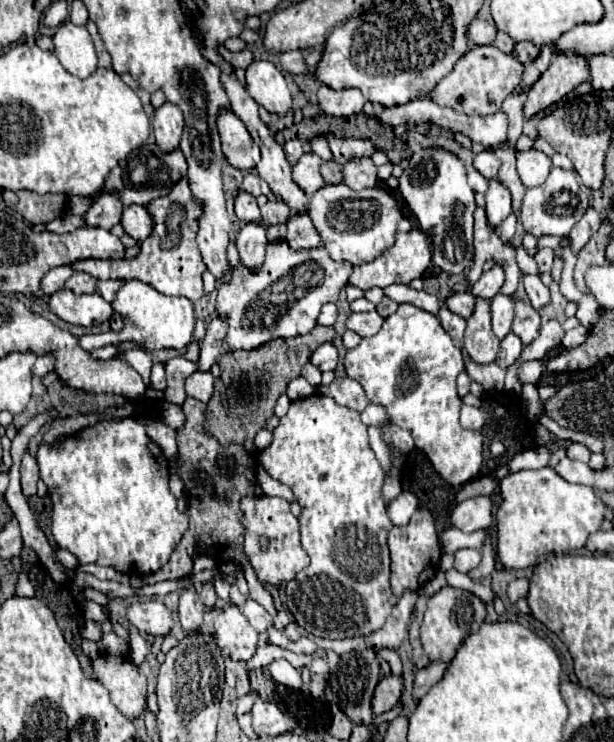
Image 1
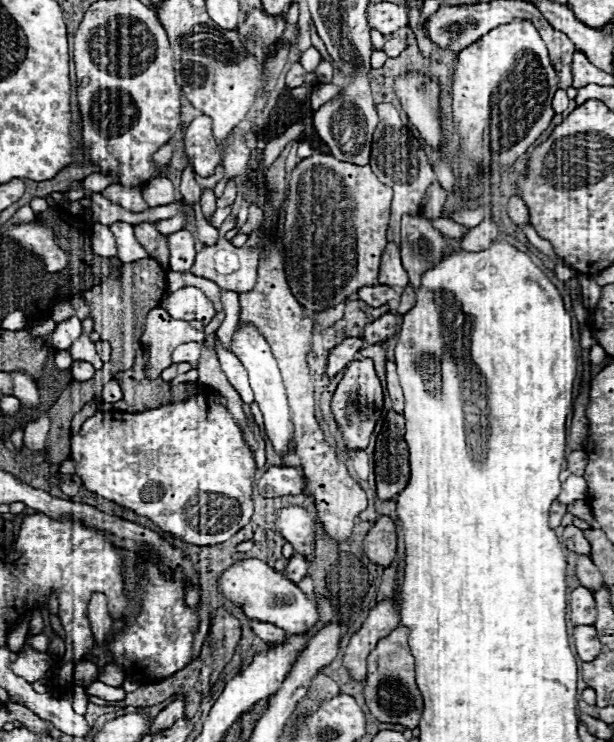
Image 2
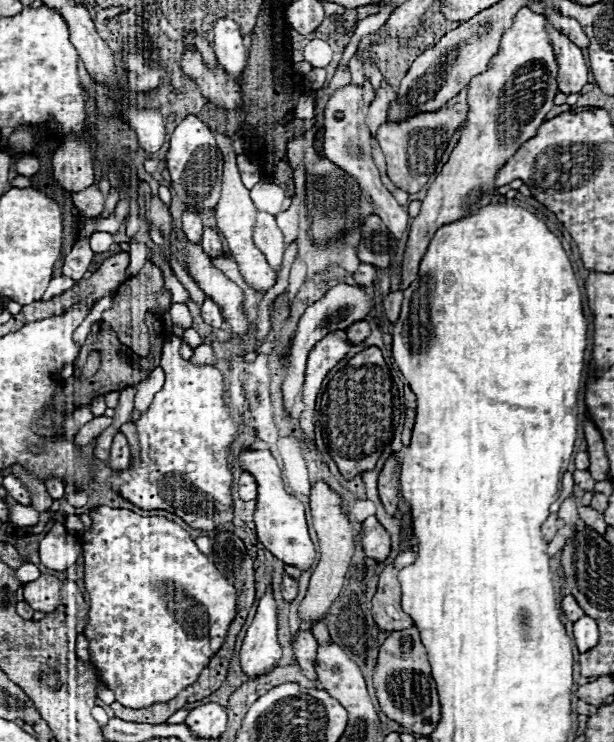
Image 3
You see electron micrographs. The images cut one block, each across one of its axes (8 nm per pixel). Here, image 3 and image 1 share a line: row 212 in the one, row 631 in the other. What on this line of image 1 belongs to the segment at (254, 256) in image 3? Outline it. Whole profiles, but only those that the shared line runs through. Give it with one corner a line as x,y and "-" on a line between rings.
226,606
214,622
214,638
232,660
250,660
258,648
258,632
236,606

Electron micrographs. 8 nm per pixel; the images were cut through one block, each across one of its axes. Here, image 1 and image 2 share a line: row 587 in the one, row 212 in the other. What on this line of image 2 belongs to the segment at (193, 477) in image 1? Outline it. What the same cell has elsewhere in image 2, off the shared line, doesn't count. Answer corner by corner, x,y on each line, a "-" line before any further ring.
250,206
250,212
248,212
248,220
240,226
240,234
250,234
252,230
256,230
260,224
262,224
262,218
264,218
264,212
262,208
258,206

